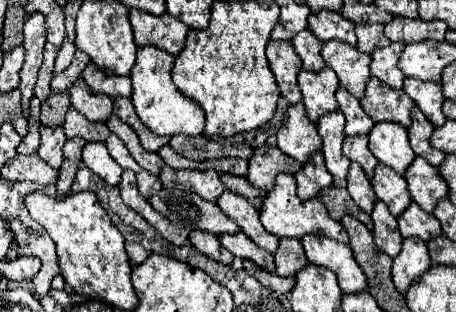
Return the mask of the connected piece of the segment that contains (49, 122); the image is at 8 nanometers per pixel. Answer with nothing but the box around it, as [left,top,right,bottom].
[41,94,69,126]

